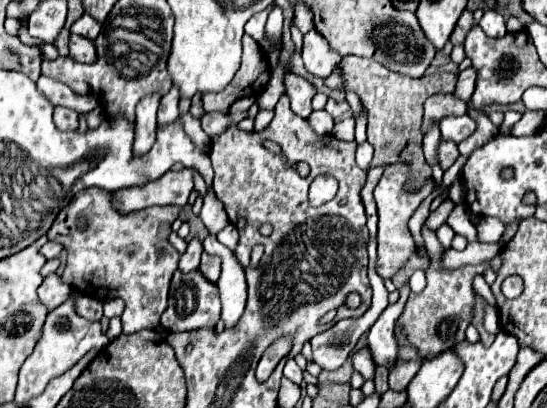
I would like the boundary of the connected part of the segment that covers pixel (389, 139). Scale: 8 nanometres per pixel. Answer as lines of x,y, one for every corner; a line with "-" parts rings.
342,56
340,66
332,70
324,84
342,92
356,92
368,110
368,142
374,146
374,160
372,166
380,164
394,164
394,162
410,162
411,173
406,188
417,190
422,187
426,178
432,177
431,167
426,163
422,150
422,112
424,102
432,94
452,94
456,88
456,76
452,72
436,72
432,76
422,78
408,78
388,70
386,66
378,64
376,60
360,58
360,56

